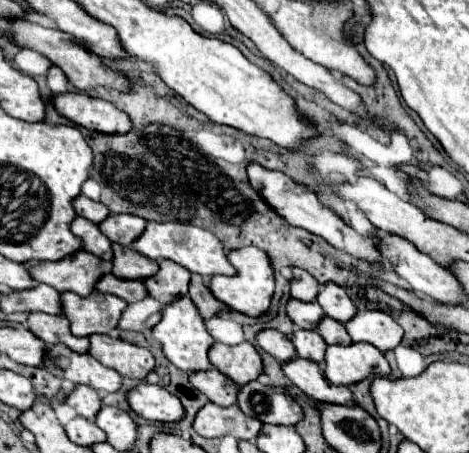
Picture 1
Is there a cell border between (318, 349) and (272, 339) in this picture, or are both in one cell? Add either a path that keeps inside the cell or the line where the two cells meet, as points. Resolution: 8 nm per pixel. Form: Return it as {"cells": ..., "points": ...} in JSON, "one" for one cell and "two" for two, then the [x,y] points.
{"cells":"two","points":[[290,336],[291,343],[293,343],[293,345],[295,346],[297,356]]}

